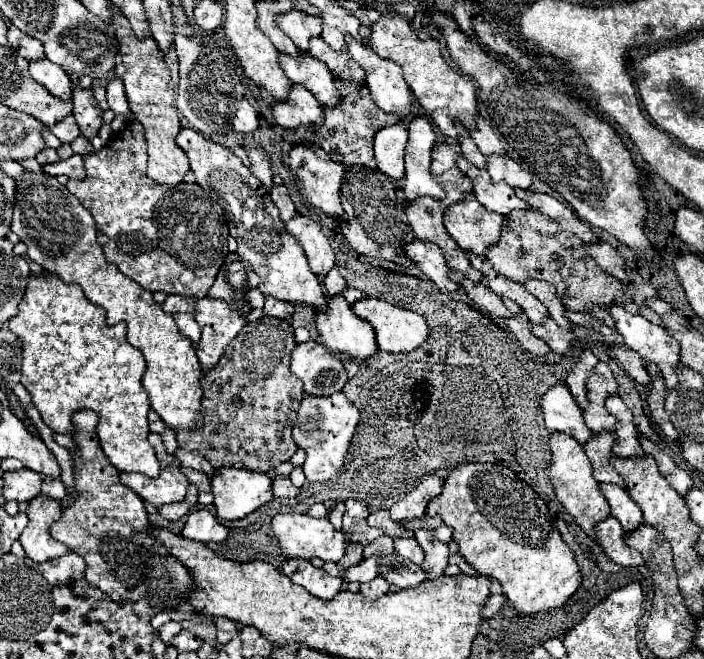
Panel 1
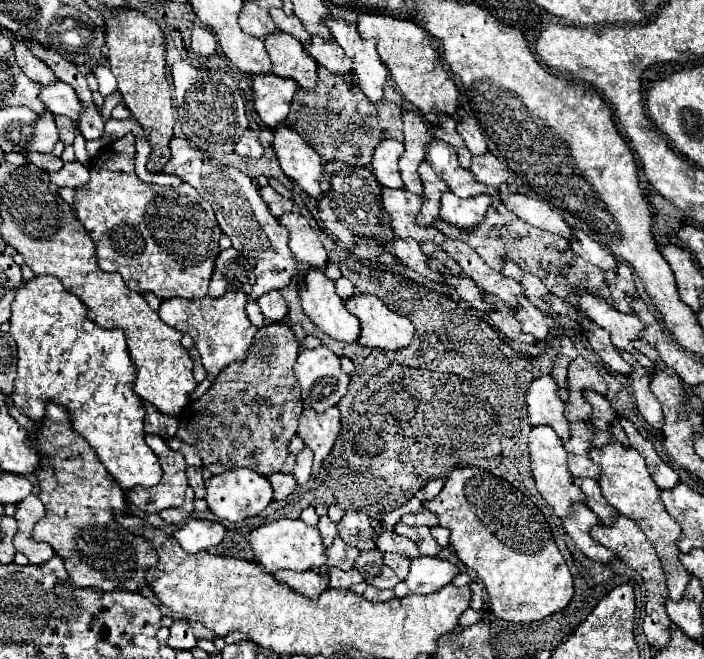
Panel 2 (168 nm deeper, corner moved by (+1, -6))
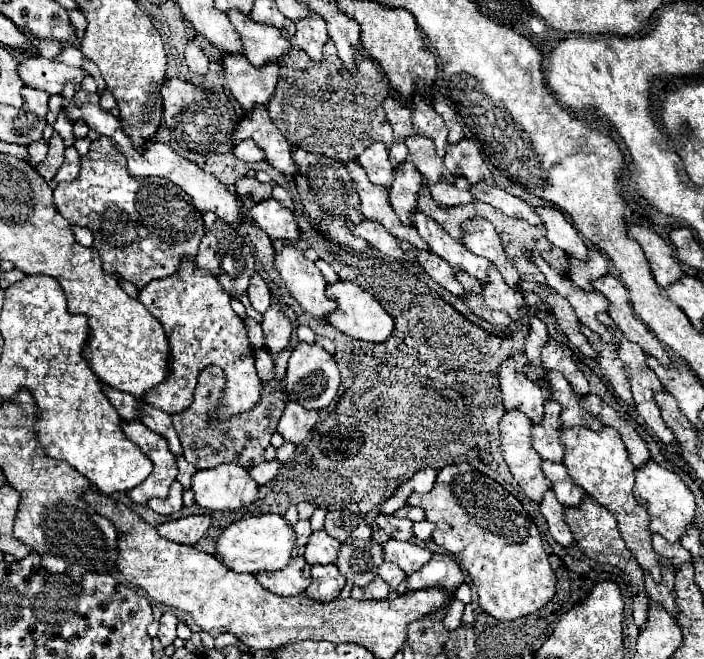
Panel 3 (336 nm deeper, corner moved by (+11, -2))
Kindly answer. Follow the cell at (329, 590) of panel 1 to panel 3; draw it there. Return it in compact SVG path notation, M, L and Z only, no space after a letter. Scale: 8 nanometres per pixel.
M304 556L290 558L290 562L282 570L274 572L258 572L256 580L278 596L298 596L310 584L310 564Z

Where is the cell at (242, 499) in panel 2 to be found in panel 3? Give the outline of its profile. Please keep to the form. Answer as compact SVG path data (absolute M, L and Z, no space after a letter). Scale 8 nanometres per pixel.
M220 464L192 476L196 504L210 510L238 510L254 502L258 484L238 464Z

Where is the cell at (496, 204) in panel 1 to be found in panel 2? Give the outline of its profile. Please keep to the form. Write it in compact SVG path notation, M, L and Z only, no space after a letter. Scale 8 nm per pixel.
M432 140L426 146L426 162L434 168L434 172L450 186L450 190L460 196L460 198L472 198L472 196L482 196L488 194L494 200L500 200L498 188L484 186L482 182L474 180L474 174L466 168L460 166L456 150L442 142L442 140Z

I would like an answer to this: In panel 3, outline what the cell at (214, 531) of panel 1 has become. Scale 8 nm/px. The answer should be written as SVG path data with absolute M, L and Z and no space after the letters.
M200 514L200 516L186 516L180 520L164 522L156 530L160 532L160 536L164 536L172 542L194 546L204 536L208 526L210 526L210 516Z

